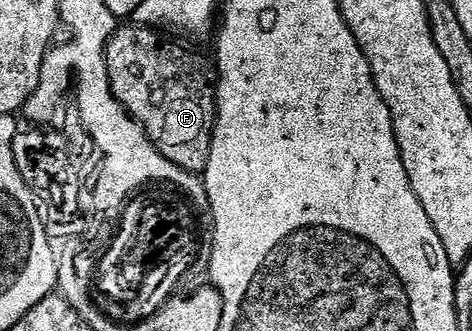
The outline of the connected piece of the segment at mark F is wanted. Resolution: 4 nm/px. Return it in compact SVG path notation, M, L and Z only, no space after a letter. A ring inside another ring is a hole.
M126 23L117 29L106 45L106 62L110 90L127 113L141 125L154 146L172 163L184 167L189 173L205 174L214 138L214 118L218 116L218 91L216 69L206 57L185 49L181 40L167 35L149 25Z

